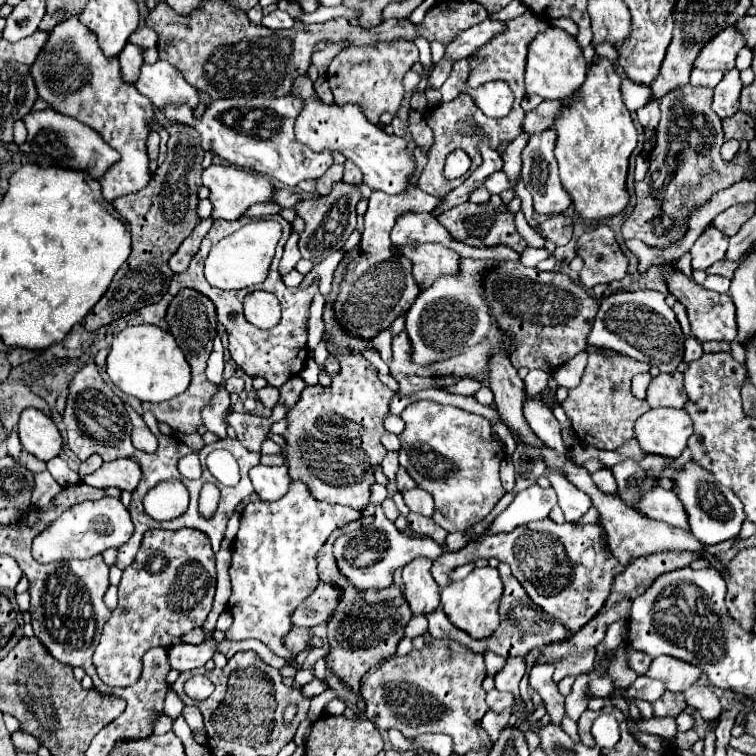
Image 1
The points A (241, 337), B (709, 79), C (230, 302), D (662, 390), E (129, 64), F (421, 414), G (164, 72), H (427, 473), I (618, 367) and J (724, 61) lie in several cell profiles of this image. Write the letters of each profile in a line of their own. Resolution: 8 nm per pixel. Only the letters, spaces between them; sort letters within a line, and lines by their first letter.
A C
B
D
E
F H
G
I
J

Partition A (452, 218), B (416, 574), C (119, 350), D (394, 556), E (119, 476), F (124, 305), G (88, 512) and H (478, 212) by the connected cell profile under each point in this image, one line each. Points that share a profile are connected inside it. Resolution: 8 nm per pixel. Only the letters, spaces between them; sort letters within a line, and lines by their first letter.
A H
B
C
D
E
F
G

